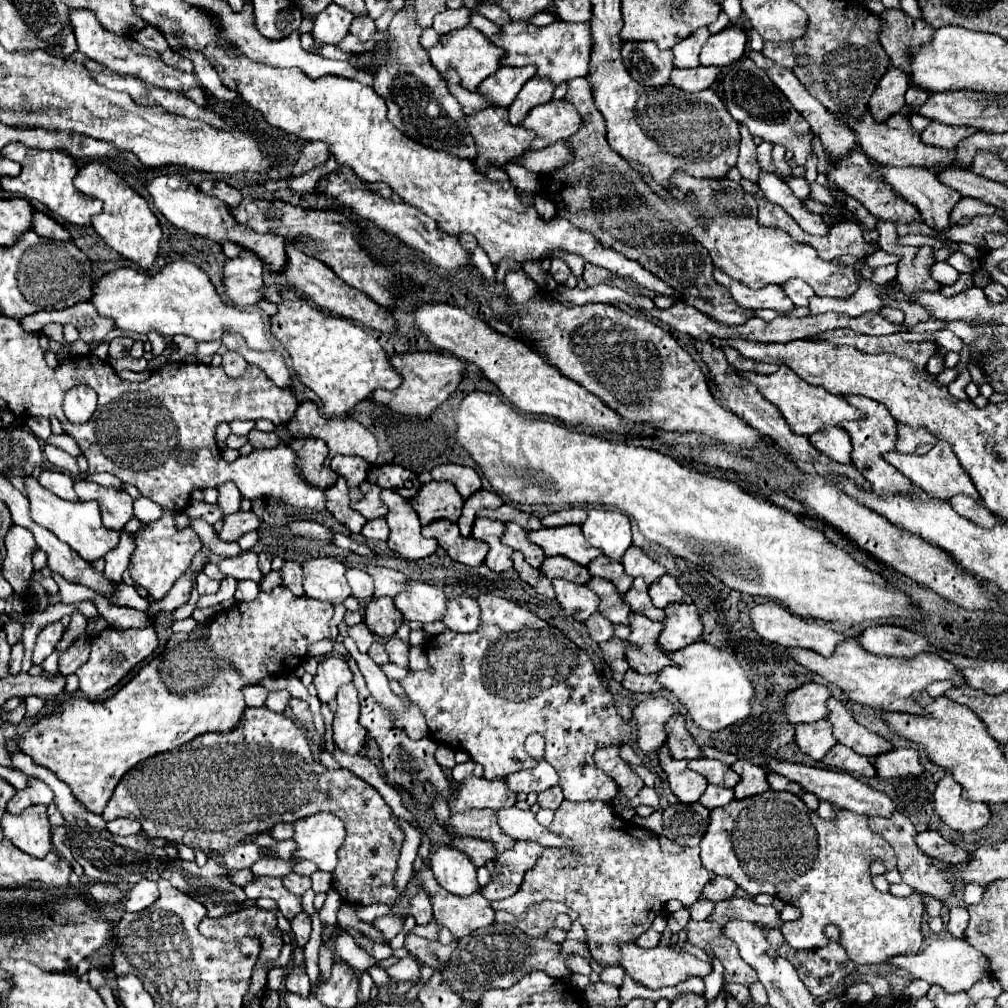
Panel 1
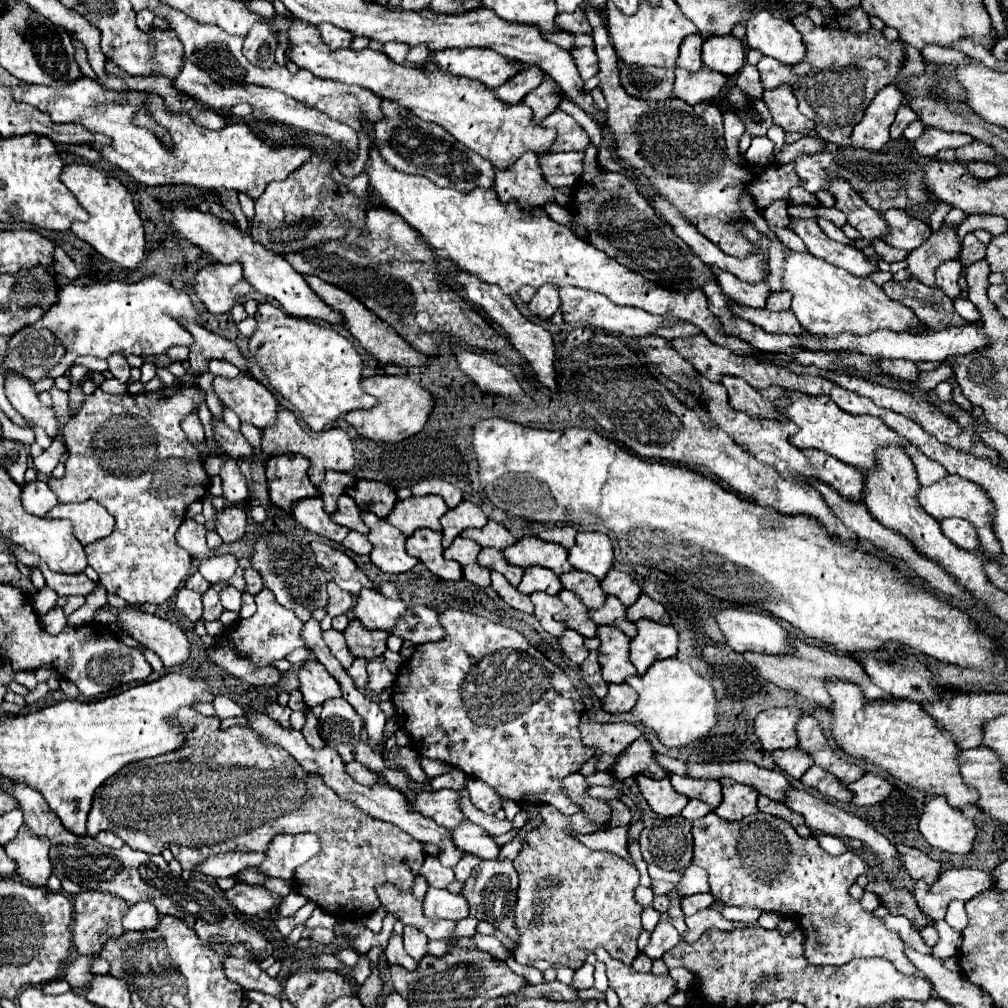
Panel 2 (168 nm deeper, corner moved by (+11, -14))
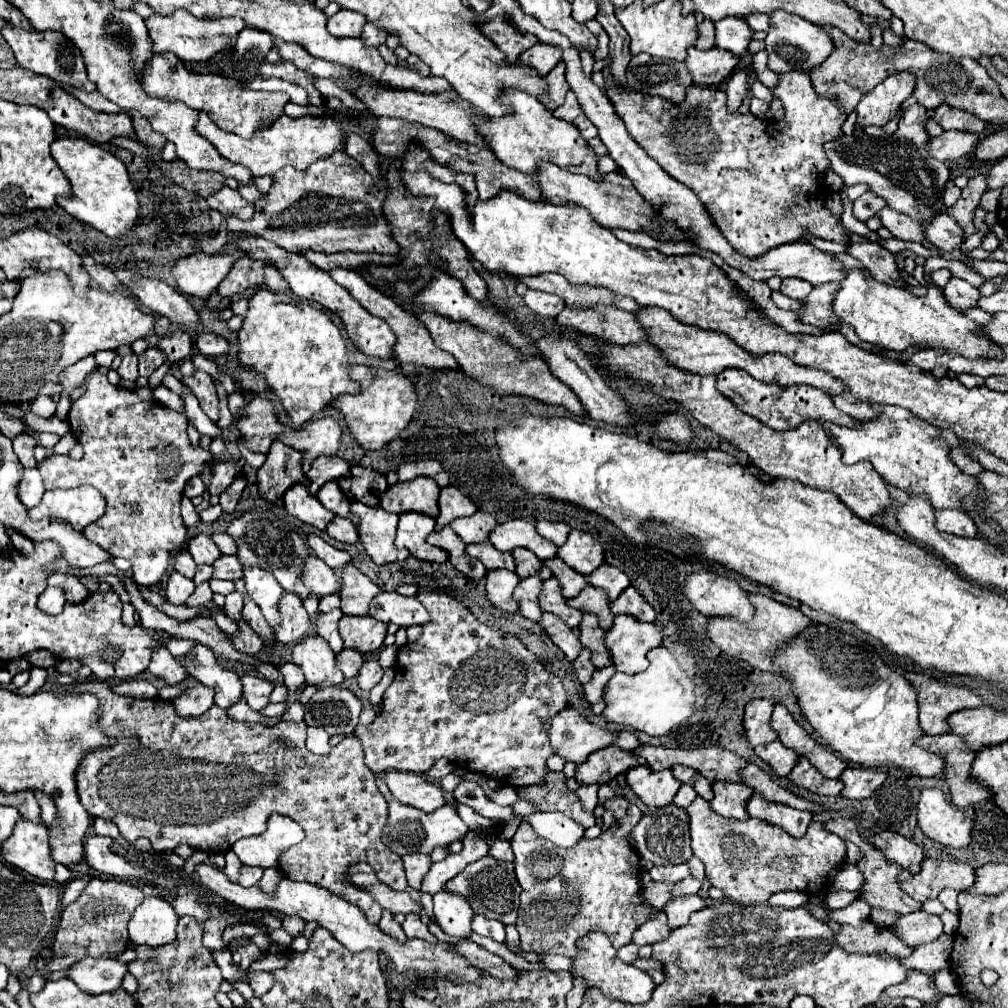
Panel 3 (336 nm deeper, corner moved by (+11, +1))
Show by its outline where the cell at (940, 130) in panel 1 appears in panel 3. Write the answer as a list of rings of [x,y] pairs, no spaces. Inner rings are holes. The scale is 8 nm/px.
[[[941,105],[935,111],[935,119],[945,131],[958,130],[980,134],[987,127],[987,123],[981,121],[979,117],[973,117],[973,113],[963,111],[963,109],[955,109],[949,105]]]

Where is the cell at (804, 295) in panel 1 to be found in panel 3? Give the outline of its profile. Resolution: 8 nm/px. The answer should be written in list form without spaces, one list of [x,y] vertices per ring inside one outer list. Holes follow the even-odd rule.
[[[783,279],[783,285],[781,285],[781,293],[785,293],[791,299],[803,299],[811,293],[811,289],[813,285],[803,279]]]

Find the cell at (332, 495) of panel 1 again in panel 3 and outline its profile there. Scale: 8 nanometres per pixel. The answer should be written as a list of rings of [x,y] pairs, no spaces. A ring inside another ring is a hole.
[[[293,485],[287,489],[285,497],[285,509],[297,517],[299,521],[323,531],[325,525],[335,517],[333,513],[329,513],[319,501],[317,497],[313,497],[305,485]]]

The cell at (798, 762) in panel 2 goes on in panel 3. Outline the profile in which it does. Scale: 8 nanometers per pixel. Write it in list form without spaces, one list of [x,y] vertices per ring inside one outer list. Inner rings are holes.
[[[773,741],[769,745],[761,745],[753,751],[757,757],[761,757],[765,763],[771,765],[771,769],[777,777],[787,777],[789,769],[793,769],[793,765],[799,759],[797,753],[791,753],[791,749],[785,749],[785,745],[779,745],[779,741]]]

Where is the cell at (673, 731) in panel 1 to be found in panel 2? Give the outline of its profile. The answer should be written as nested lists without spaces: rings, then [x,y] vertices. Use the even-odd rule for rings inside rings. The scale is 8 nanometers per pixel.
[[[645,736],[637,738],[627,748],[627,752],[619,756],[619,762],[611,774],[617,780],[625,780],[627,776],[637,776],[637,774],[649,774],[653,780],[669,776],[669,772],[655,762],[655,750]]]

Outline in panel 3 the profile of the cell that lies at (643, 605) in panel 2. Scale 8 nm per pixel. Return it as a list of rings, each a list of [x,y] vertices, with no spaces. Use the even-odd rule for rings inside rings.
[[[627,587],[613,603],[611,603],[613,615],[631,615],[637,621],[655,621],[653,607],[633,589]]]

